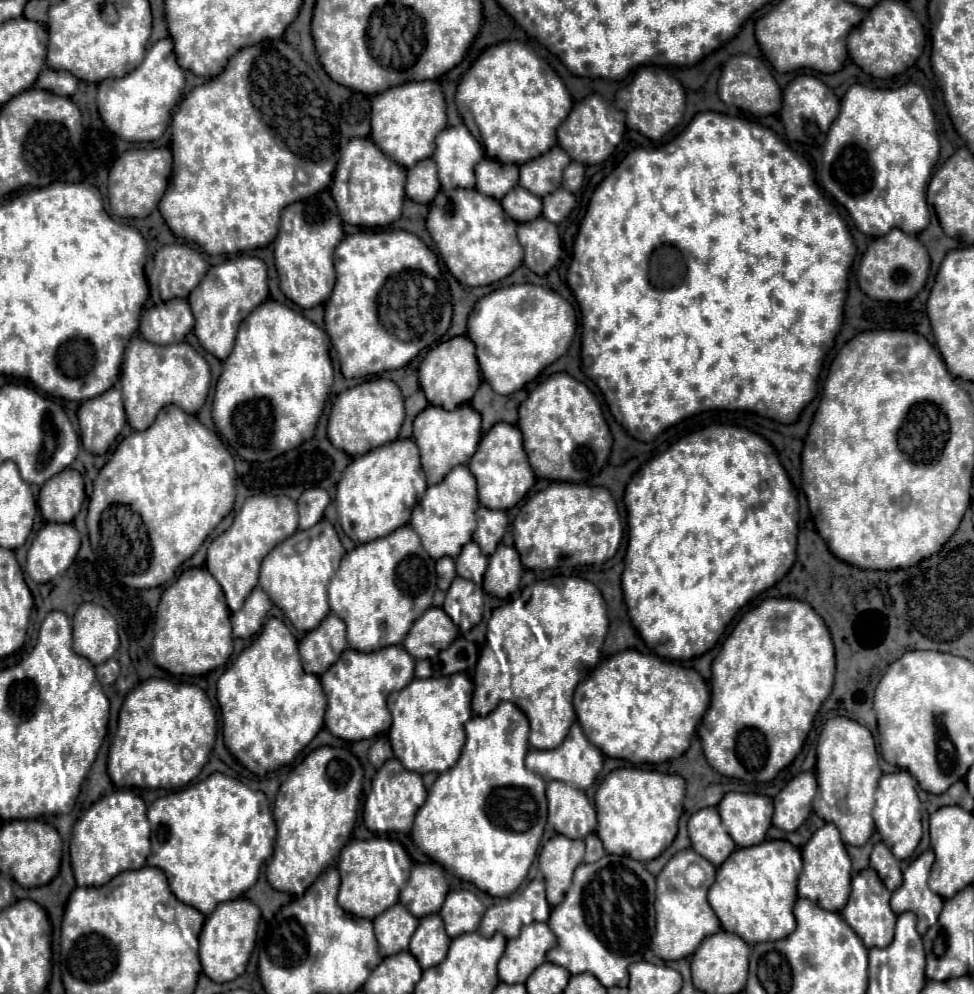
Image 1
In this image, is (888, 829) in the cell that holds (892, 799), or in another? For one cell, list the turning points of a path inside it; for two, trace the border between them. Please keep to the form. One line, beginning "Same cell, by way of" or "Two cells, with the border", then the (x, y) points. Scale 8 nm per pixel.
Same cell, by way of (887, 800), (884, 815), (886, 829)

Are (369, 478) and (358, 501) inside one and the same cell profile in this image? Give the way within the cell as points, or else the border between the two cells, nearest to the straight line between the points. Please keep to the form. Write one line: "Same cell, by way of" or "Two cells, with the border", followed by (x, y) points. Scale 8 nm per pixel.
Same cell, by way of (362, 485)

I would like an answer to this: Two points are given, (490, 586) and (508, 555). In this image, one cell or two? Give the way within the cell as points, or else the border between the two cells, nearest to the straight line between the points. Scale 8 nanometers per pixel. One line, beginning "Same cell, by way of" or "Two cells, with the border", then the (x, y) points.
Same cell, by way of (496, 558)

